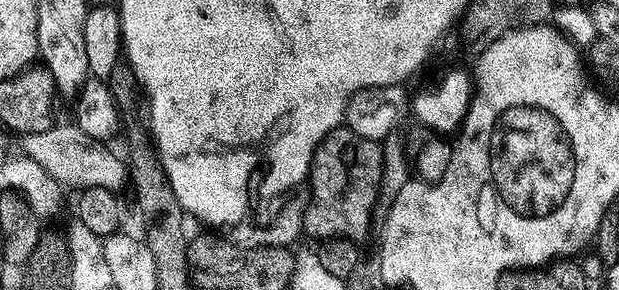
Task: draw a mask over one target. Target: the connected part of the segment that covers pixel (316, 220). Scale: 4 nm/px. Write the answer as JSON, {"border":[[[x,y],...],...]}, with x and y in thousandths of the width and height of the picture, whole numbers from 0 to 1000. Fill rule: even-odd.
{"border":[[[557,434],[536,448],[502,548],[502,662],[489,731],[489,800],[502,810],[509,834],[549,821],[586,831],[599,766],[599,724],[609,710],[617,569],[614,486],[583,476]]]}

